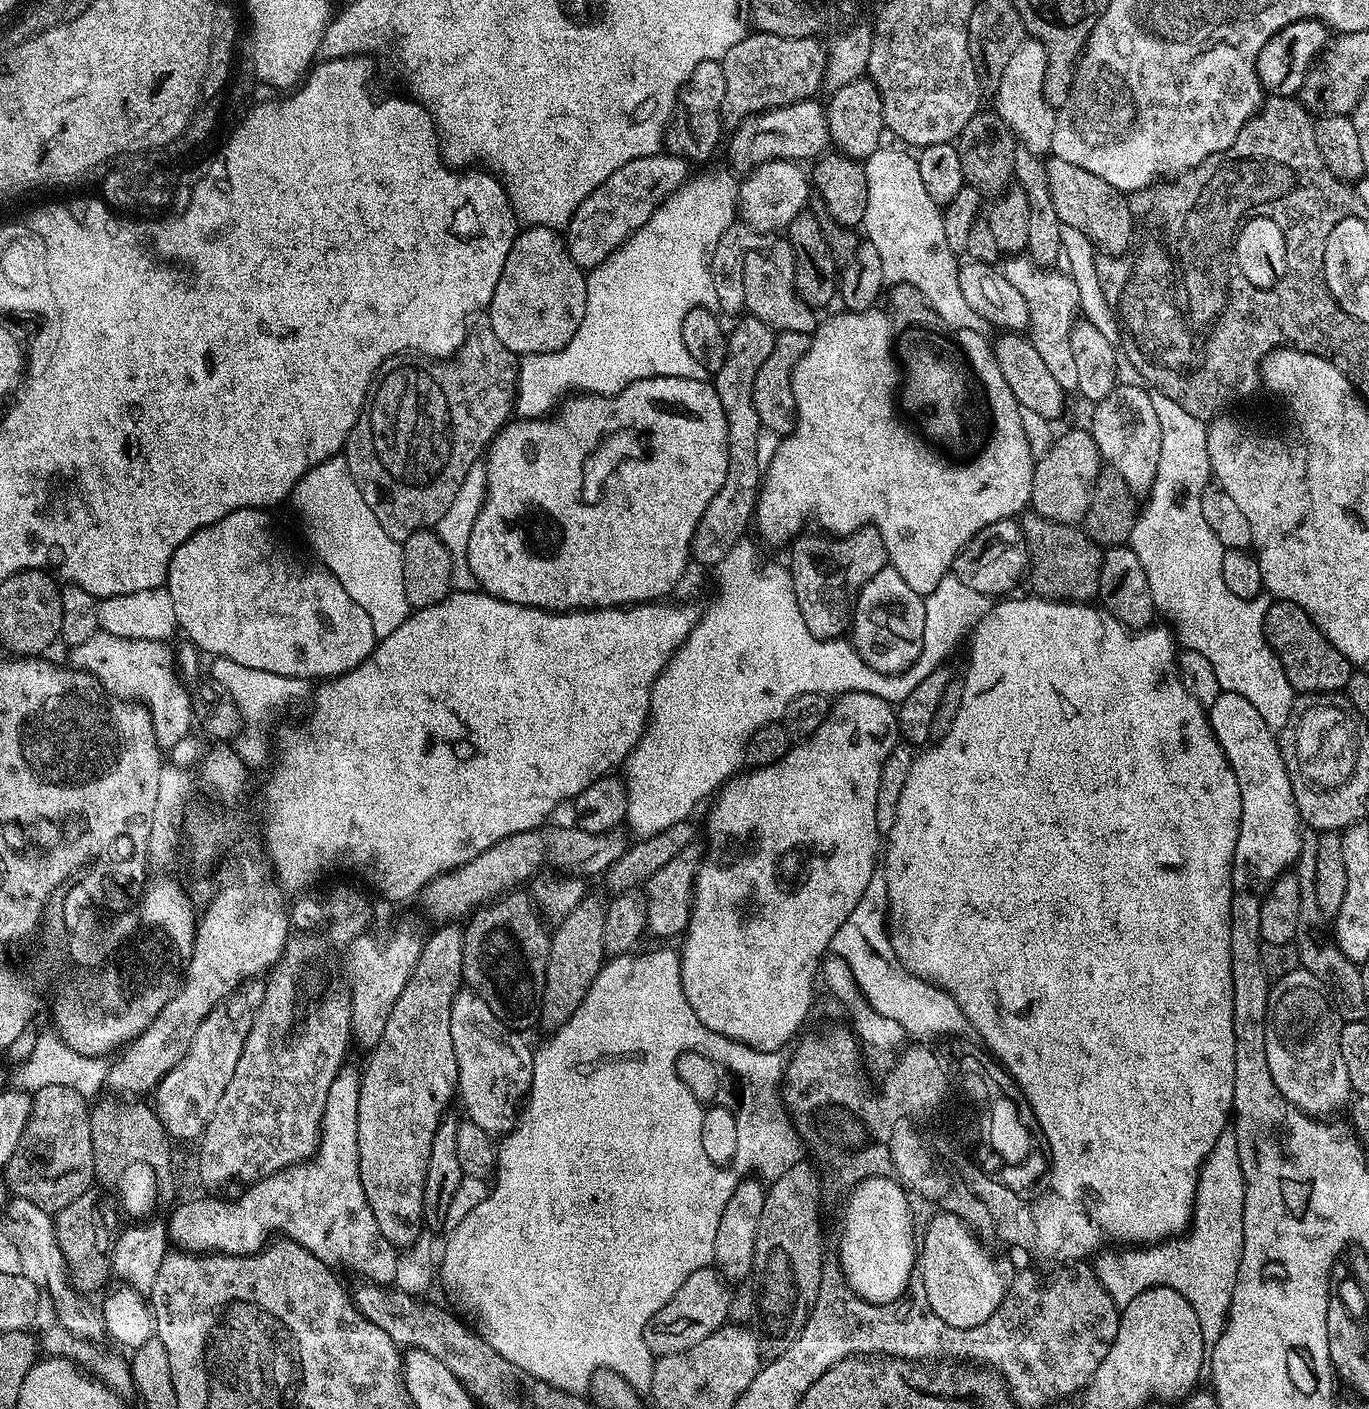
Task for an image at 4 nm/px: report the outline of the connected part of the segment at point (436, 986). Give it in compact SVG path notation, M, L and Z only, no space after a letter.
M446 922L436 927L431 931L424 941L422 952L418 956L416 965L410 972L410 976L406 981L406 984L401 994L394 1002L386 1018L386 1024L384 1026L384 1032L369 1051L369 1058L366 1062L366 1066L363 1065L360 1078L360 1097L358 1101L358 1156L360 1164L360 1179L362 1179L362 1186L366 1198L368 1198L368 1204L372 1208L374 1218L378 1223L378 1228L382 1235L386 1237L389 1242L392 1242L397 1248L403 1248L410 1245L417 1237L421 1229L423 1229L423 1217L424 1217L424 1198L425 1198L425 1182L426 1174L429 1172L430 1164L430 1151L431 1143L434 1142L434 1131L437 1130L444 1115L447 1113L447 1106L450 1100L454 1100L457 1095L457 1080L458 1080L458 1060L454 1053L454 1040L451 1037L450 1027L450 1006L453 1004L453 998L463 985L462 978L464 978L464 933L463 929L452 922Z

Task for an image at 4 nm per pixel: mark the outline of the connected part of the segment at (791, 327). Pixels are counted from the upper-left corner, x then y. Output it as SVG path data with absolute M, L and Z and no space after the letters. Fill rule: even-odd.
M776 238L773 244L757 246L745 254L745 265L742 268L742 286L745 288L745 309L757 316L767 328L777 333L797 332L811 334L818 327L817 313L802 302L796 293L794 283L794 250L787 239Z

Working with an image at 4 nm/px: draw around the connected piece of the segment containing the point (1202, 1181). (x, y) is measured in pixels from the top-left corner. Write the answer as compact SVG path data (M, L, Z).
M1226 1130L1200 1165L1196 1202L1192 1206L1192 1223L1187 1235L1151 1246L1140 1246L1135 1250L1124 1250L1128 1252L1101 1251L1094 1260L1098 1282L1102 1282L1106 1294L1110 1294L1119 1309L1134 1302L1134 1298L1148 1288L1163 1286L1178 1290L1192 1303L1194 1314L1198 1314L1205 1345L1216 1344L1228 1324L1234 1282L1238 1278L1238 1266L1244 1249L1243 1213L1244 1179L1242 1166L1238 1162L1238 1142L1235 1131Z

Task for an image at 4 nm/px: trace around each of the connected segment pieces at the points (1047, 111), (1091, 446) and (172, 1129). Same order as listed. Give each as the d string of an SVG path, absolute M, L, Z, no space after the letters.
M1026 38L1018 46L1018 50L1014 50L1010 63L1006 65L1006 70L1002 70L1002 78L994 93L994 99L996 99L994 111L1018 141L1019 147L1030 150L1032 154L1041 158L1051 153L1057 113L1057 109L1049 106L1042 94L1047 61L1042 42Z
M1076 428L1055 437L1049 449L1035 461L1032 469L1030 508L1040 520L1079 525L1090 506L1090 494L1102 459L1091 431Z
M249 978L243 981L231 995L225 997L220 1004L213 1008L204 1020L201 1020L196 1026L196 1032L192 1036L192 1043L188 1046L188 1053L182 1058L178 1066L174 1066L168 1073L160 1079L160 1083L154 1089L156 1096L154 1108L159 1113L161 1122L169 1137L181 1136L188 1140L199 1137L204 1128L208 1125L208 1120L214 1114L214 1106L218 1106L218 1098L226 1090L226 1082L234 1074L234 1066L238 1066L238 1058L242 1054L242 1046L248 1037L250 1026L256 1017L258 1006L264 997L265 981L260 978Z

